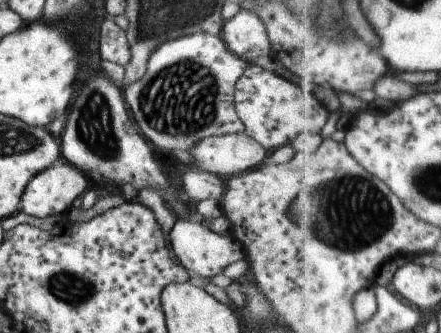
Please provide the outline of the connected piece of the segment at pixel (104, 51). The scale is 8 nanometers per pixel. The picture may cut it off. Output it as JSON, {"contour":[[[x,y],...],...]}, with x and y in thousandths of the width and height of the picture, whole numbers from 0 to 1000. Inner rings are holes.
{"contour":[[[236,60],[222,90],[222,129],[215,135],[220,177],[254,186],[268,198],[286,198],[295,180],[295,150],[281,93],[272,90],[254,60]]]}

